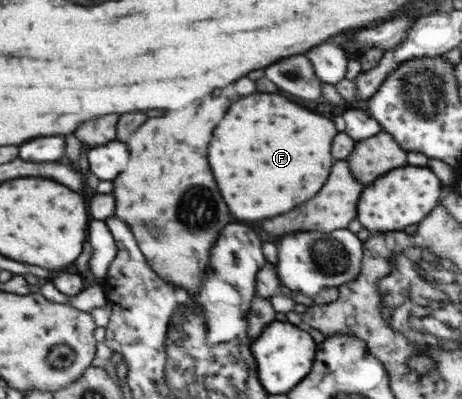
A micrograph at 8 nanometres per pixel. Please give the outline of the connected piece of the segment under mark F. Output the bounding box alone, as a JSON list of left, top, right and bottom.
[209,93,337,221]

